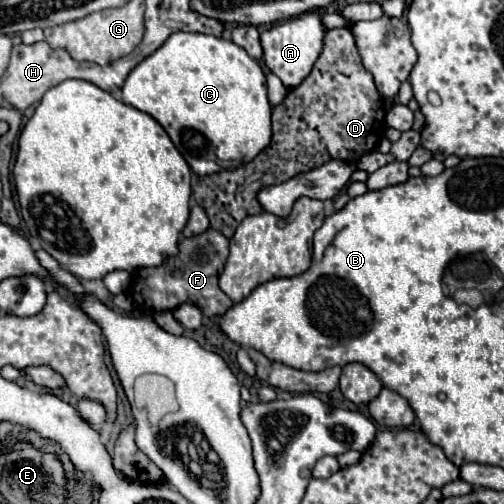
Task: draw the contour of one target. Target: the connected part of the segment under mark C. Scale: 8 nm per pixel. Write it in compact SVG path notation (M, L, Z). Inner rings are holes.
M172 33L160 49L130 71L122 101L152 115L200 177L216 173L218 159L252 161L272 137L264 71L236 43L214 35Z

